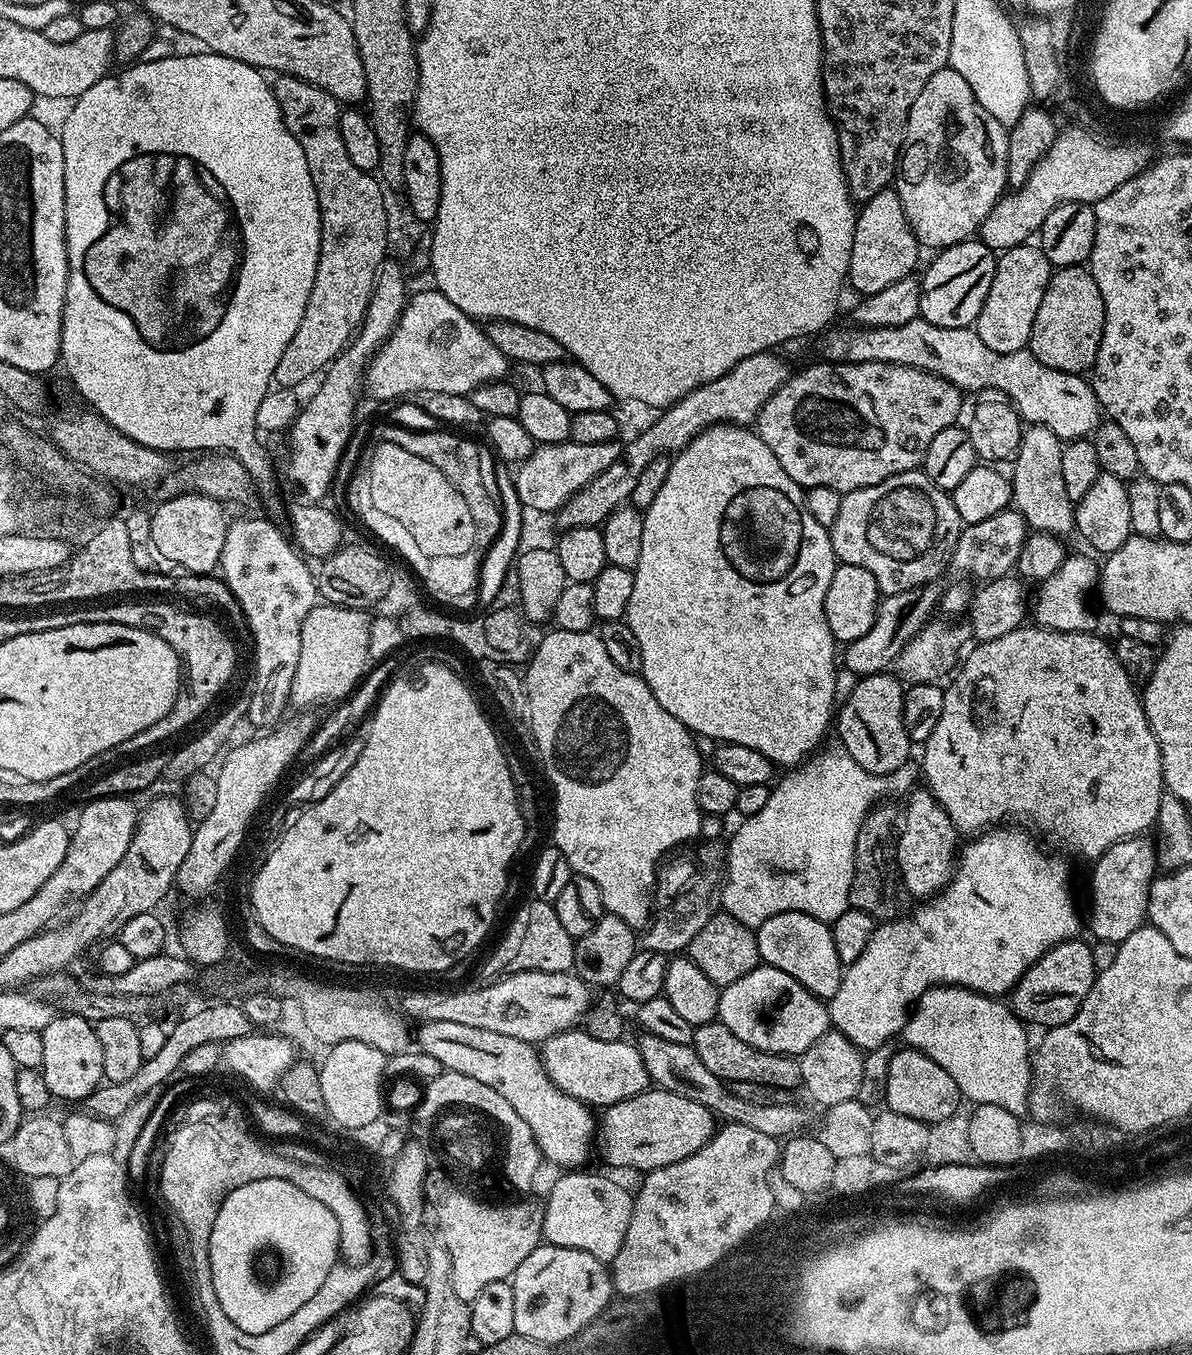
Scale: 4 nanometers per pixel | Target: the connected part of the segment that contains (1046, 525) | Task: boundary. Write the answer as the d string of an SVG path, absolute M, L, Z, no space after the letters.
M1028 424L1021 431L1011 464L1010 483L1015 511L1024 515L1032 532L1048 532L1051 536L1067 537L1067 532L1071 533L1074 528L1074 501L1066 494L1066 486L1062 482L1062 441L1054 434L1054 430L1046 430L1046 426L1041 424Z

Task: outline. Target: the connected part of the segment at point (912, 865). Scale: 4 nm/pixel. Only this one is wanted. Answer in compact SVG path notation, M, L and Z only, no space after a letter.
M915 787L908 795L906 810L902 812L900 833L896 841L896 867L900 869L900 882L905 893L916 898L927 898L941 892L952 880L958 863L960 833L942 809L941 804L927 788Z

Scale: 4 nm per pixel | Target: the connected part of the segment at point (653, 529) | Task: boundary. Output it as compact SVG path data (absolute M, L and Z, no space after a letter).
M713 424L702 430L686 447L671 457L670 474L662 482L654 502L643 509L642 555L638 557L635 569L634 590L630 593L630 606L626 621L630 630L638 638L641 651L639 675L644 677L654 698L662 702L662 710L674 714L688 731L697 737L709 736L712 742L750 746L770 758L773 765L796 766L811 757L821 747L823 738L830 732L834 720L834 705L837 703L836 669L838 667L838 642L830 634L830 626L824 613L826 590L830 590L830 578L838 563L832 549L829 529L815 520L806 510L805 489L782 470L778 458L762 438L751 427L738 424Z

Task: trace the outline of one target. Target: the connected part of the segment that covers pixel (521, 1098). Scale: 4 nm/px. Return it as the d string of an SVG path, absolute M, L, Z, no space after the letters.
M423 1022L420 1028L415 1029L414 1040L418 1043L419 1051L430 1054L430 1058L438 1058L441 1069L458 1074L466 1074L490 1086L497 1094L502 1094L510 1106L522 1117L522 1122L530 1126L534 1134L536 1144L540 1148L540 1155L545 1161L557 1164L560 1170L580 1170L585 1167L588 1155L594 1152L594 1141L598 1136L598 1120L592 1117L593 1109L582 1103L578 1098L567 1096L548 1077L548 1071L544 1068L544 1062L540 1059L540 1053L533 1045L518 1038L510 1038L506 1034L494 1034L494 1030L478 1030L475 1026L461 1026L458 1022Z

